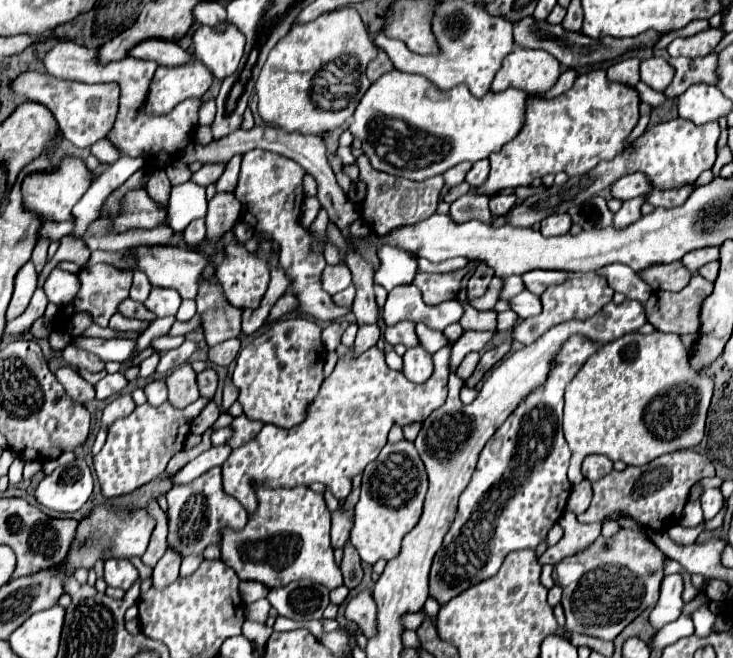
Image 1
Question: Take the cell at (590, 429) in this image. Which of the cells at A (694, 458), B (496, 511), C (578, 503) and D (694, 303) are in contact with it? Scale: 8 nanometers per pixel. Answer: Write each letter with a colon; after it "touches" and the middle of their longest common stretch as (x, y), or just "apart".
A: touches (660, 455)
B: touches (569, 462)
C: touches (579, 482)
D: touches (668, 332)

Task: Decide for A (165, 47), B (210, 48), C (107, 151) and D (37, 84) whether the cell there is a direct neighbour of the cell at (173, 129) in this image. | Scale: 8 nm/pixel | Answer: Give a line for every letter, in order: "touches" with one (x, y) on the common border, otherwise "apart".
A: touches (143, 60)
B: apart
C: touches (114, 145)
D: touches (94, 83)

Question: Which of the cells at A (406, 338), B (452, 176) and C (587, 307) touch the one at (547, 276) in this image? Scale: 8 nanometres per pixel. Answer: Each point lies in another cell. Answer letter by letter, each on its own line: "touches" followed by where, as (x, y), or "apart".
A: apart
B: apart
C: touches (556, 284)

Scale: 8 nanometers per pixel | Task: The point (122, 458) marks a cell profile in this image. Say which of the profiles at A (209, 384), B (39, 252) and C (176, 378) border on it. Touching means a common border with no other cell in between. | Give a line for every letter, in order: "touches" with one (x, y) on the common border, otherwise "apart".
A: touches (205, 397)
B: apart
C: touches (184, 407)

